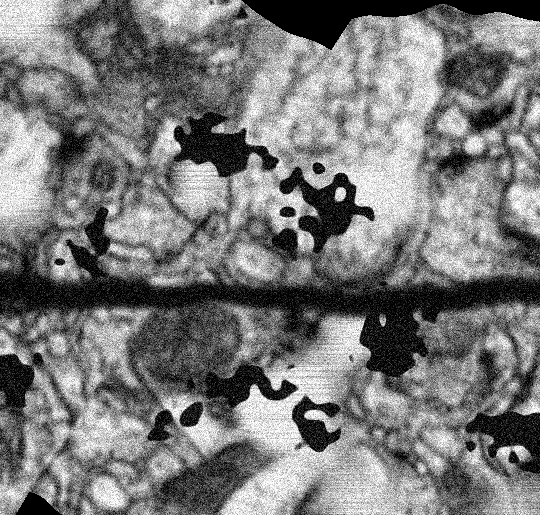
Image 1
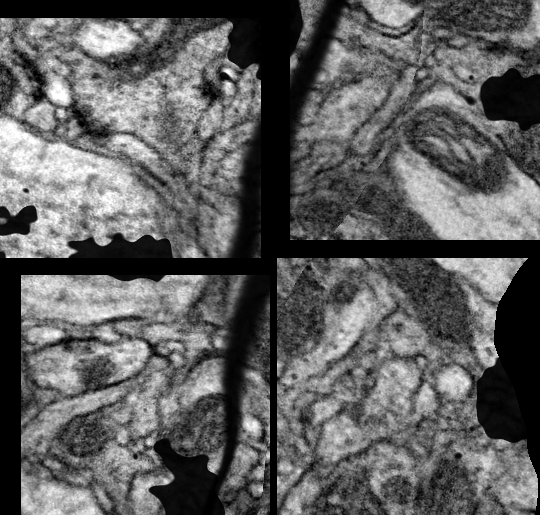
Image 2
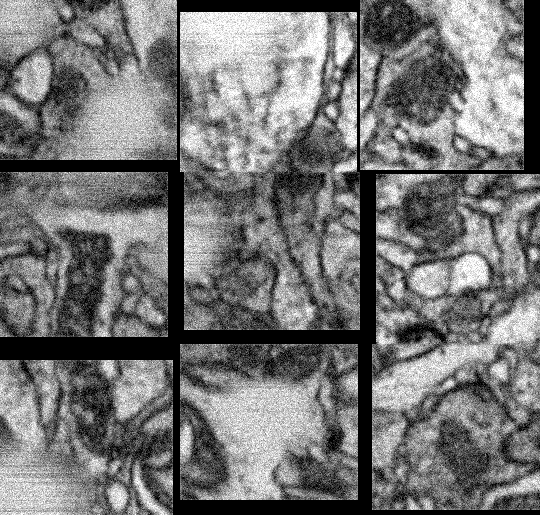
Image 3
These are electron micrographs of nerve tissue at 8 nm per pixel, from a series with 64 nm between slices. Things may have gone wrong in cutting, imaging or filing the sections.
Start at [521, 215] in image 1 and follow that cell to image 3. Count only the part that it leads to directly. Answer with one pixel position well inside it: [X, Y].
[30, 79]

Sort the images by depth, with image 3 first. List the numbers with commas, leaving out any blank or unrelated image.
3, 2, 1

